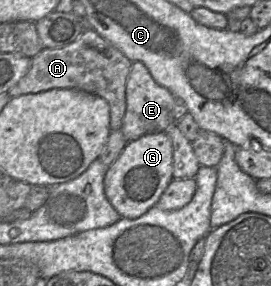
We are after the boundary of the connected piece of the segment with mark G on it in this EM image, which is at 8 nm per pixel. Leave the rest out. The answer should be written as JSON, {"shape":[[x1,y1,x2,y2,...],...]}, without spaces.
{"shape":[[166,132,146,134,127,143,104,177,104,192,121,218,136,219,156,205,173,180,173,147]]}

